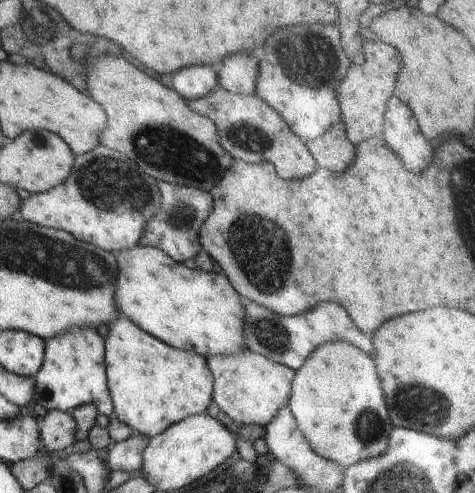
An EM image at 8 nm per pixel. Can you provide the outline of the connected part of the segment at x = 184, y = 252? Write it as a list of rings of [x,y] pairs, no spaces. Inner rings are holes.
[[[158,182],[162,202],[160,202],[157,213],[147,222],[138,244],[142,246],[153,246],[163,250],[172,260],[177,263],[186,262],[190,258],[196,258],[202,248],[200,242],[200,227],[212,214],[212,195],[204,190],[194,190],[188,186]]]

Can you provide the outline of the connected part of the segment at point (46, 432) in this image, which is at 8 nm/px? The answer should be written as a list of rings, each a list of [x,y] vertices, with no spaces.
[[[52,410],[42,418],[40,438],[42,447],[46,448],[50,455],[65,450],[74,445],[77,425],[74,418],[68,412]]]

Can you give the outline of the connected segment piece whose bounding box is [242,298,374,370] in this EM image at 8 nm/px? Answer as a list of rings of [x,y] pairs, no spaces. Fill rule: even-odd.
[[[242,298],[244,302],[244,342],[246,348],[250,348],[252,352],[262,354],[272,362],[278,362],[284,366],[290,366],[292,370],[298,370],[306,356],[310,354],[310,350],[318,348],[320,344],[326,342],[336,342],[336,340],[344,340],[350,342],[354,346],[358,346],[360,350],[368,352],[374,358],[374,348],[370,338],[366,338],[352,322],[352,318],[348,316],[348,312],[340,306],[340,304],[332,304],[332,302],[320,302],[320,306],[304,312],[304,314],[296,314],[296,316],[276,316],[274,312],[262,308],[260,304],[254,304],[246,298]]]

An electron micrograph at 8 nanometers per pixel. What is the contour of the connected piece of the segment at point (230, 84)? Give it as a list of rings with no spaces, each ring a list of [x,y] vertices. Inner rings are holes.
[[[248,52],[228,56],[222,66],[214,68],[218,72],[219,86],[232,93],[254,95],[258,74],[258,58]]]

